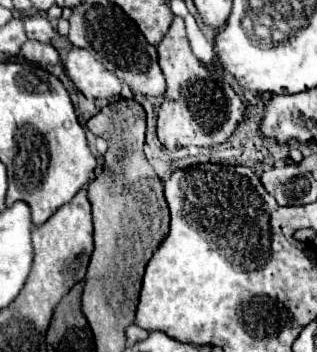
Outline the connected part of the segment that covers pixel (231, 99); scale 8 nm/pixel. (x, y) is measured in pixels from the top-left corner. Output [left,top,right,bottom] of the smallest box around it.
[158,16,246,150]

